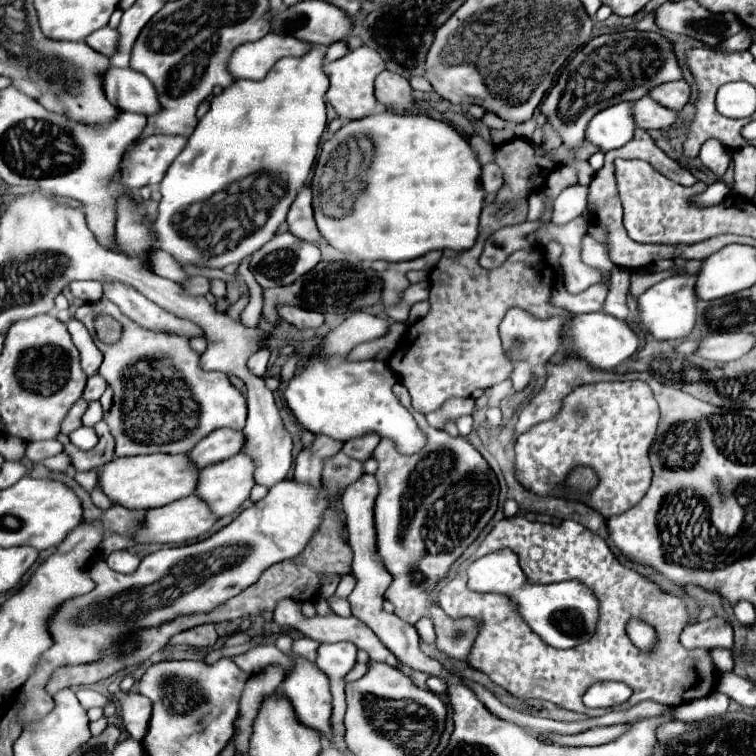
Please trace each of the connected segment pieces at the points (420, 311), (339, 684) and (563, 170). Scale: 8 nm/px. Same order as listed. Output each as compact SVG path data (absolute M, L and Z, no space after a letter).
M427 300L427 304L420 303L420 304L414 304L411 307L410 310L410 319L408 319L408 325L412 325L414 321L418 321L419 319L423 318L424 316L427 315L430 309L430 303Z
M340 641L340 643L320 643L318 647L318 657L316 657L316 665L322 673L328 675L330 679L330 689L334 695L334 717L332 717L332 739L336 743L336 747L340 751L346 751L346 745L342 741L342 719L344 719L346 711L344 677L346 673L354 667L356 663L356 645L348 643L348 641Z
M562 165L562 167L558 167L558 169L554 169L552 171L552 175L548 177L548 181L546 181L546 185L544 185L544 193L548 195L548 197L558 197L566 187L570 187L570 185L576 185L578 183L578 173L576 173L576 169L572 169L572 167L568 167L568 165Z

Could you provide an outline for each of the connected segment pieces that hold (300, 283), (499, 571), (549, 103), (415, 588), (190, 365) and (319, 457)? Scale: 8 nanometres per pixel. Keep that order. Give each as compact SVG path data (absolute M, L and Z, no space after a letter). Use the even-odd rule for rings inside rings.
M320 261L306 277L298 279L286 287L264 289L264 311L262 315L272 323L280 323L278 307L280 305L300 305L314 309L318 313L346 313L372 307L382 301L382 277L378 271L372 271L366 265L352 265L348 261Z
M508 549L496 551L492 555L484 555L480 563L472 563L470 565L470 587L478 587L488 593L506 593L517 605L520 605L520 615L530 625L530 629L536 631L542 637L542 641L546 641L552 647L572 648L584 643L582 639L578 639L578 635L588 633L588 639L590 639L592 633L596 633L596 621L600 617L600 603L598 603L596 593L590 587L578 581L562 581L562 583L552 583L552 585L531 584L524 577L518 565L516 553Z
M624 31L600 35L576 51L574 57L566 63L558 81L544 99L542 113L560 133L562 143L572 149L582 143L588 121L602 109L622 101L638 101L656 85L680 81L682 77L684 71L678 65L674 43L660 33Z
M416 411L412 415L428 437L428 445L420 453L410 457L402 455L388 439L382 439L374 451L378 461L376 479L380 483L380 495L374 507L376 541L378 553L394 577L386 591L386 599L394 603L394 613L406 623L432 617L436 647L450 657L466 661L478 635L478 621L472 621L470 617L450 619L428 599L424 587L432 587L432 581L444 579L448 567L492 519L500 485L486 459L464 437L452 437L446 431L430 427L424 415Z
M100 299L96 303L82 305L76 315L80 323L86 325L90 335L94 337L96 347L104 353L104 361L100 365L100 375L108 381L108 385L114 391L112 407L104 415L104 421L110 427L110 433L116 439L116 457L130 457L130 455L150 455L150 453L186 453L196 445L200 439L208 437L208 433L232 427L232 429L244 429L246 423L246 399L242 393L230 383L228 377L220 371L204 371L200 367L200 355L190 347L190 339L184 335L164 333L164 331L152 331L136 325L132 319L124 317L116 305L108 299ZM98 315L110 315L118 319L124 325L122 337L114 345L100 345L100 339L96 337L94 329L94 317Z
M314 435L314 441L310 447L302 449L300 455L296 457L296 467L294 467L294 477L302 483L312 483L318 485L324 469L324 461L328 457L334 457L342 449L342 441L330 439L326 435Z

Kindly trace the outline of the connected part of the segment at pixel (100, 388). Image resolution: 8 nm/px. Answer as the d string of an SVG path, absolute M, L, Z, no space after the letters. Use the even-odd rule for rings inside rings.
M92 375L88 379L88 383L86 383L86 389L84 389L82 399L86 399L86 401L98 401L102 397L102 393L104 393L106 387L108 385L106 385L106 381L100 375Z

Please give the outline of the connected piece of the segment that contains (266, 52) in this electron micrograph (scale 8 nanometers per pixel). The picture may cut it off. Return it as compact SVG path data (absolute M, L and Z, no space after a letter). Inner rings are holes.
M268 33L266 37L238 47L228 63L230 73L236 79L264 79L272 65L282 57L304 57L312 49L312 43L296 37L284 37Z

